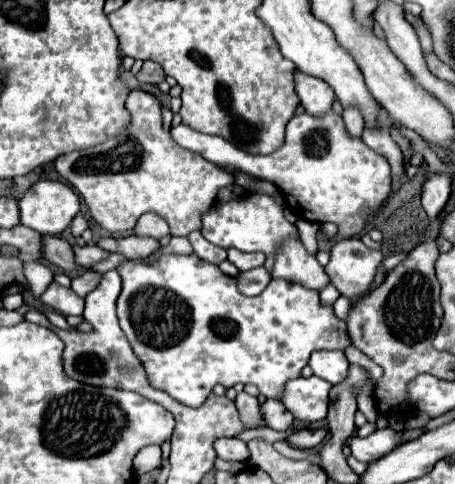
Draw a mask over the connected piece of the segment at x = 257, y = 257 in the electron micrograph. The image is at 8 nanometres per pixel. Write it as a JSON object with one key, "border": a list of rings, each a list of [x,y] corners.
{"border":[[[230,248],[230,250],[228,250],[228,260],[230,260],[240,272],[246,272],[246,270],[252,270],[252,268],[262,266],[264,260],[266,260],[266,256],[262,256],[262,252],[248,254],[248,252],[238,252],[236,248]]]}

